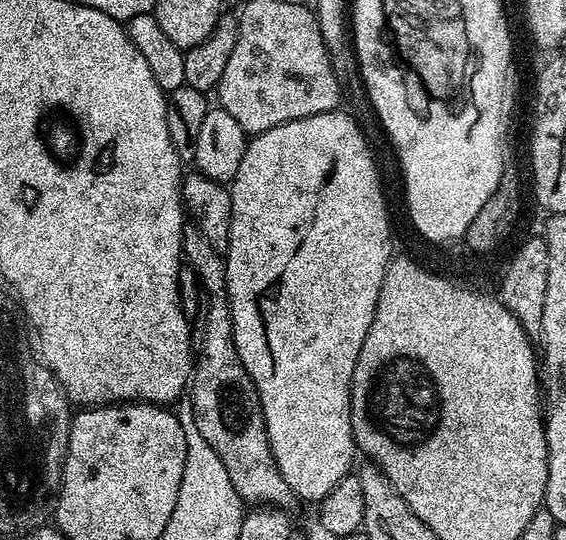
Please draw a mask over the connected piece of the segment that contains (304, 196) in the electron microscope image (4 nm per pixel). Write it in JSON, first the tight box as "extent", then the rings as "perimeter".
{"extent":[224,110,394,502],"perimeter":[[[344,110],[323,112],[322,114],[314,114],[310,118],[298,118],[294,122],[286,122],[282,126],[274,126],[265,132],[255,133],[248,141],[246,154],[242,154],[242,163],[238,165],[238,174],[234,174],[234,178],[230,182],[230,191],[232,194],[230,242],[228,243],[224,265],[226,266],[226,278],[228,279],[228,305],[232,311],[232,341],[238,350],[238,358],[242,358],[242,366],[246,366],[246,374],[250,374],[250,378],[260,395],[260,405],[266,422],[266,434],[270,438],[270,450],[274,454],[274,462],[278,466],[282,478],[286,478],[286,486],[290,486],[293,497],[300,499],[301,496],[304,500],[319,502],[326,494],[330,494],[330,490],[334,490],[334,486],[338,486],[338,482],[342,482],[344,476],[353,471],[352,455],[357,455],[358,452],[354,442],[354,434],[352,433],[352,379],[354,378],[354,366],[358,362],[358,354],[362,350],[362,342],[366,342],[366,334],[370,334],[370,322],[374,322],[374,310],[378,306],[378,290],[382,290],[382,278],[386,274],[388,263],[394,259],[394,251],[392,252],[392,220],[388,217],[388,204],[384,201],[384,188],[380,185],[380,168],[376,165],[376,160],[372,157],[372,148],[368,145],[368,140],[364,137],[363,130],[356,125],[354,117],[347,116]]]}

